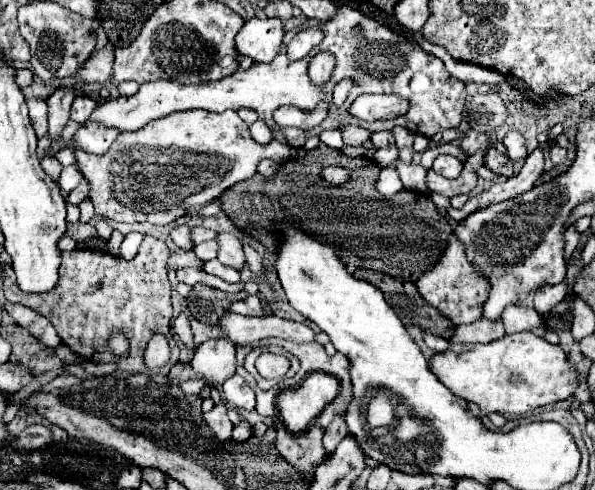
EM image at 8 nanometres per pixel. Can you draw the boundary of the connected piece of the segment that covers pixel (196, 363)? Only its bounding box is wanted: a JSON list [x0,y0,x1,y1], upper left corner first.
[190,338,236,400]

